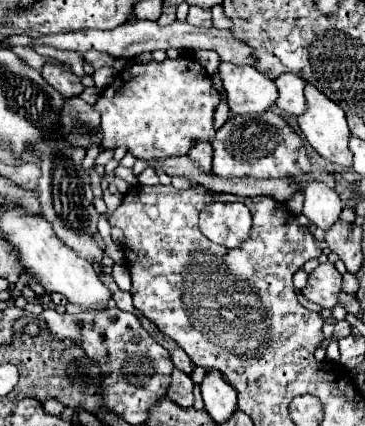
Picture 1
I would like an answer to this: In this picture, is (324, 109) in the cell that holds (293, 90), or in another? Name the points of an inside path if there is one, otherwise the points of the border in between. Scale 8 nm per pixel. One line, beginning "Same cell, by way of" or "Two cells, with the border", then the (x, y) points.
Two cells, with the border (298, 117), (301, 114), (304, 114), (306, 110), (306, 100), (304, 97), (304, 87), (306, 83)

